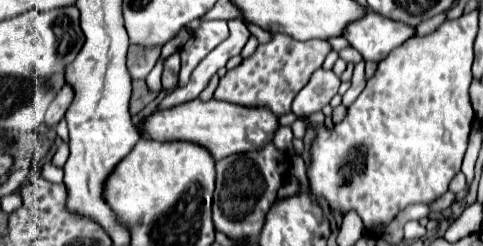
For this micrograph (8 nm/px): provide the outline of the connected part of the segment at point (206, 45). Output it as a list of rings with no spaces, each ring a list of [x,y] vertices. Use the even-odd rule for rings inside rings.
[[[226,20],[202,22],[196,32],[192,32],[190,40],[180,48],[182,70],[180,70],[180,86],[184,86],[192,74],[192,70],[220,44],[228,38]]]

